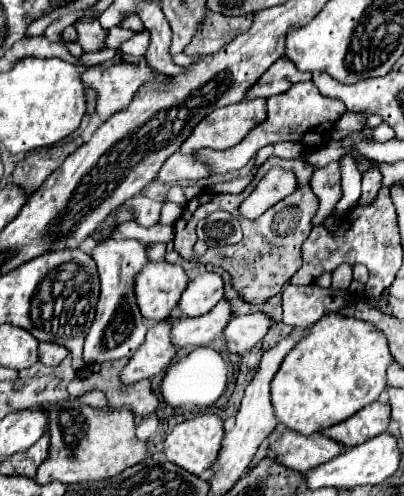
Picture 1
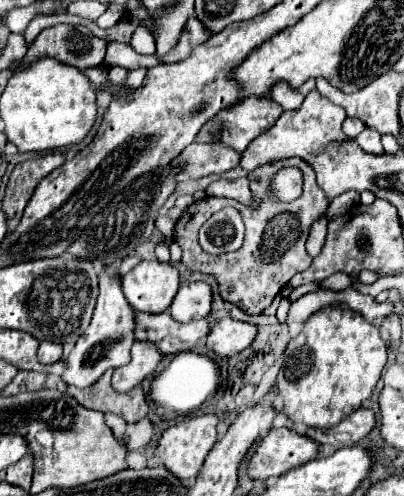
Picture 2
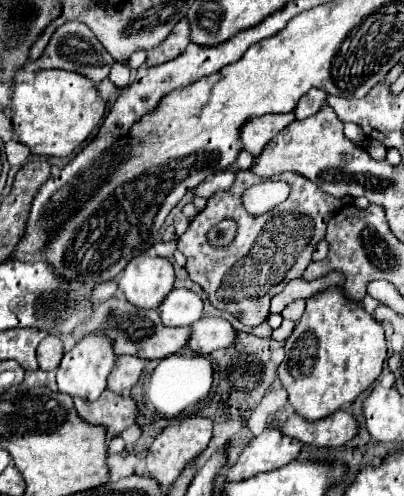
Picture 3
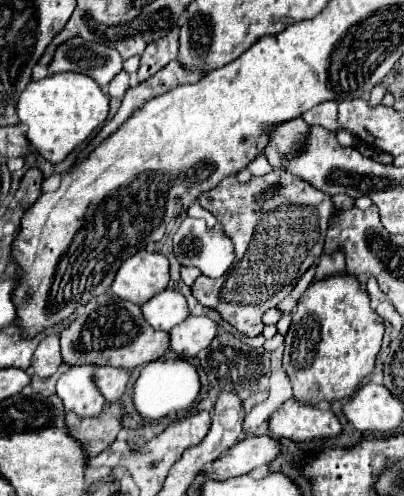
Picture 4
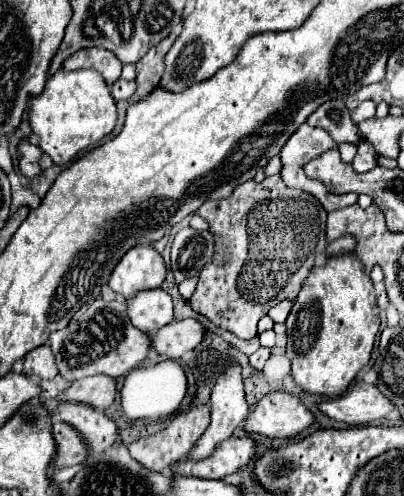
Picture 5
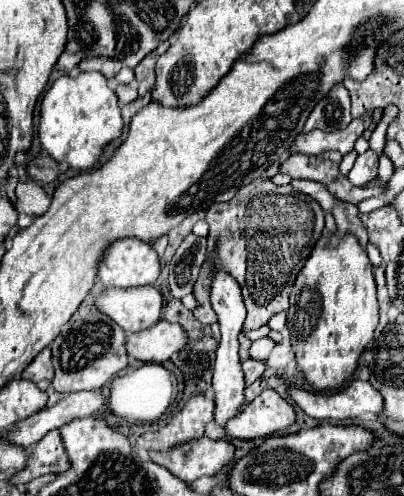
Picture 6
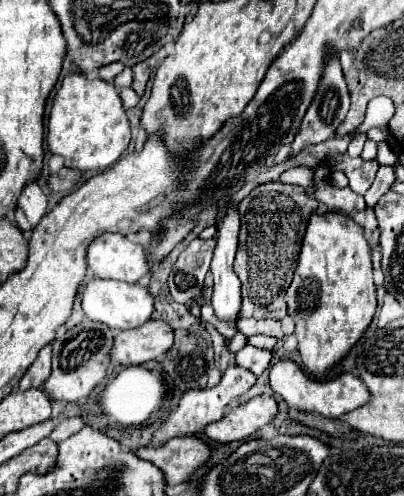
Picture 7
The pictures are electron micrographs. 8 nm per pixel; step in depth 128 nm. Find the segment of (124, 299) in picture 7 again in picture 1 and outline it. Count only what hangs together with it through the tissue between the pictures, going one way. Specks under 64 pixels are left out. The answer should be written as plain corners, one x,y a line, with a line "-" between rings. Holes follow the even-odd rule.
206,272
188,282
178,306
186,316
208,314
224,298
224,280
216,272

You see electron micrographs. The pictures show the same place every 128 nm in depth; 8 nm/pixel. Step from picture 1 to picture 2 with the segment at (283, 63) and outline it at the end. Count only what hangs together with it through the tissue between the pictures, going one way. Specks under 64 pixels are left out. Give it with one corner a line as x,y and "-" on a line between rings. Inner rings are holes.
306,80
300,88
288,88
288,84
272,86
272,100
276,100
282,108
298,108
304,96
314,88
314,80

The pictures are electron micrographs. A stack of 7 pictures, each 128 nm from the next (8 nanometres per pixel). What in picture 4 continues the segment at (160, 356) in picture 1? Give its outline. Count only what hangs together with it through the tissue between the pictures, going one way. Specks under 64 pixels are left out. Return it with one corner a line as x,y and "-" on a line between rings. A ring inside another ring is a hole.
100,366
96,370
96,384
108,402
120,400
122,394
126,392
128,382
130,382
130,370
108,368
108,366

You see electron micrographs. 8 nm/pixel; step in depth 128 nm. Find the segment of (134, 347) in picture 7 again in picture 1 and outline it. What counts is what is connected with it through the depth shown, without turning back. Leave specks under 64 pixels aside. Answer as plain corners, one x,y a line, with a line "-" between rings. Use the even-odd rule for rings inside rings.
264,312
234,316
224,330
228,350
234,354
244,354
264,338
264,334
270,330
272,324
274,324
272,316

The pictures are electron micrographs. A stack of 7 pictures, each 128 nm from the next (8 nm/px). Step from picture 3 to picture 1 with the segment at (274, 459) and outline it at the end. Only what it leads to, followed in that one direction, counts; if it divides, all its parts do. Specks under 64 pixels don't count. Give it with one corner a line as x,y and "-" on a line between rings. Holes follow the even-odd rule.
284,430
282,438
272,446
272,454
292,470
308,472
308,468
318,468
320,464
332,460
344,450
344,444
314,432
310,436
296,434
294,430

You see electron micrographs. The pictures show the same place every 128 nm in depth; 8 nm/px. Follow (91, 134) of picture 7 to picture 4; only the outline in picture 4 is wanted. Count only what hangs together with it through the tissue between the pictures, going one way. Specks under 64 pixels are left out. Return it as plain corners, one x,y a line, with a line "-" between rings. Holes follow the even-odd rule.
60,72
42,80
32,80
20,94
16,112
22,124
28,126
26,138
34,150
48,162
62,162
76,146
80,146
108,116
108,96
100,86
76,72

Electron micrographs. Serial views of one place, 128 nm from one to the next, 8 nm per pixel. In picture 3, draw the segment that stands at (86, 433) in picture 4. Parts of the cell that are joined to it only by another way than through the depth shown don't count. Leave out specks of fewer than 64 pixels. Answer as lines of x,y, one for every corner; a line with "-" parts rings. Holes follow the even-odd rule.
108,388
94,402
74,398
74,406
82,420
106,426
110,438
136,424
138,416
138,406
130,396
116,396
114,392
108,392

